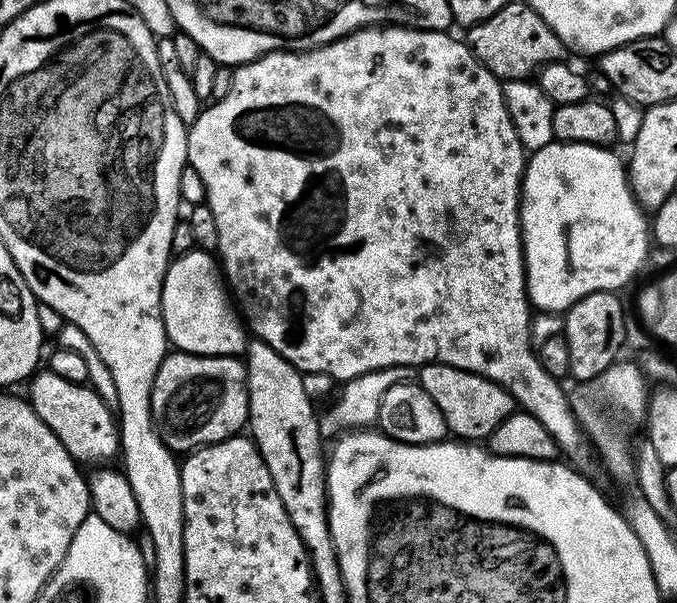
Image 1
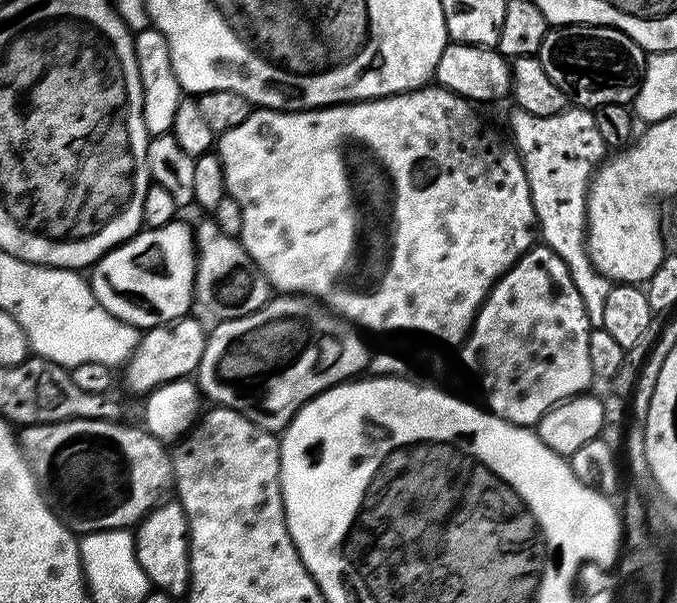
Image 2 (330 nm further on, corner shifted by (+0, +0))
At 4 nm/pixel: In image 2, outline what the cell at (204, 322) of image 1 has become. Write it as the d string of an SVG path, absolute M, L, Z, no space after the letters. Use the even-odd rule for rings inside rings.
M171 222L161 228L145 227L91 265L90 283L94 298L98 298L100 305L116 320L131 324L137 330L147 330L189 315L191 308L188 307L193 307L196 291L196 241L193 229L178 223Z

